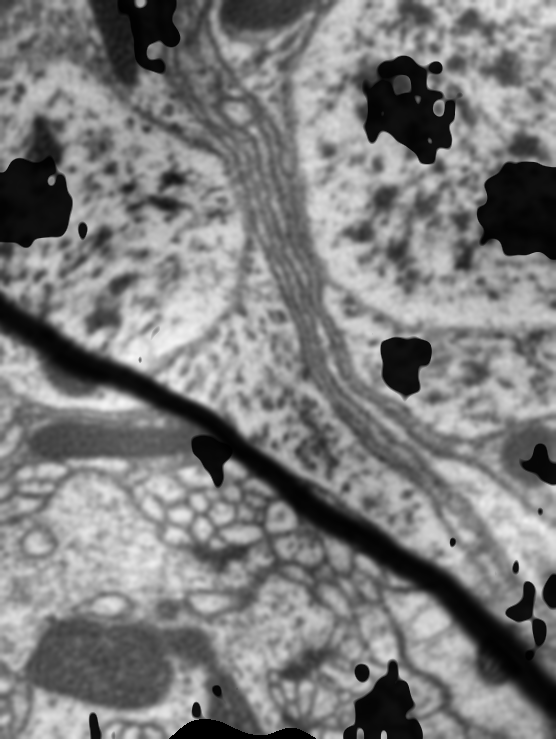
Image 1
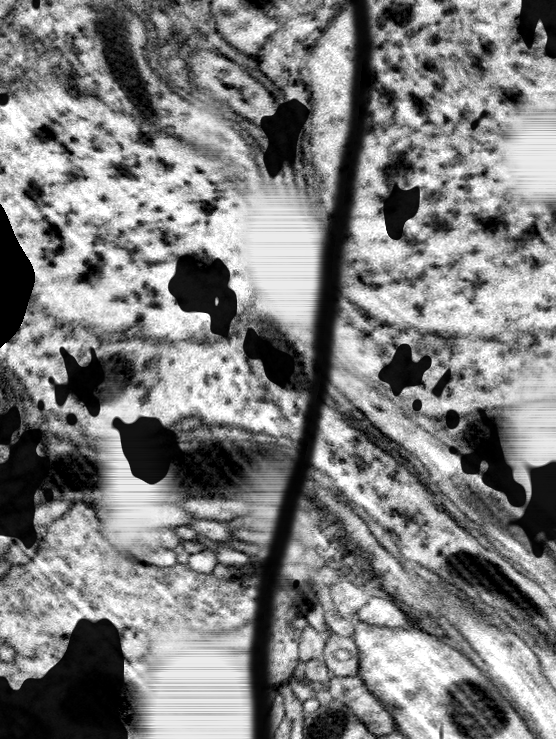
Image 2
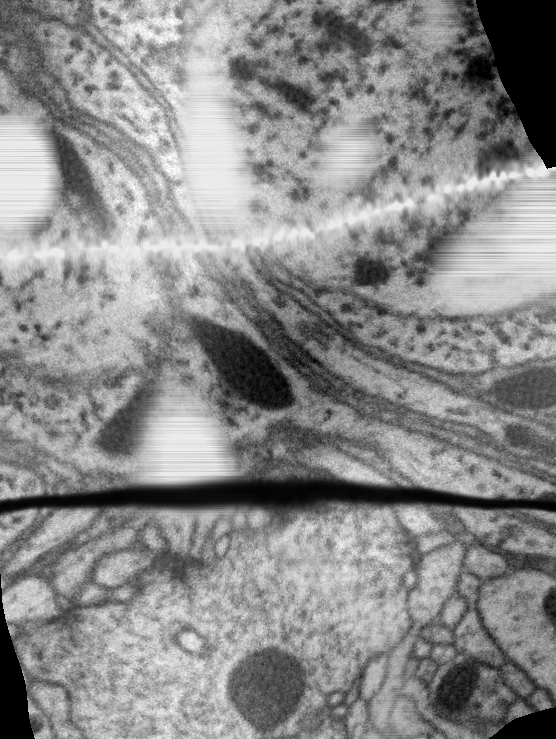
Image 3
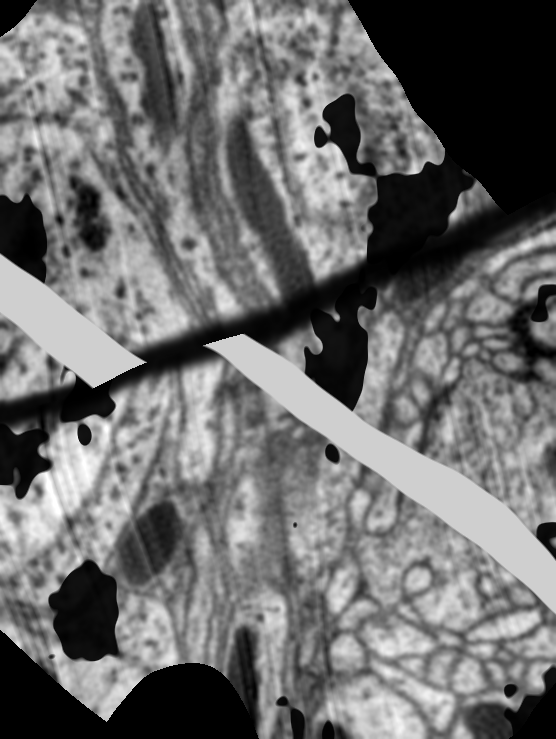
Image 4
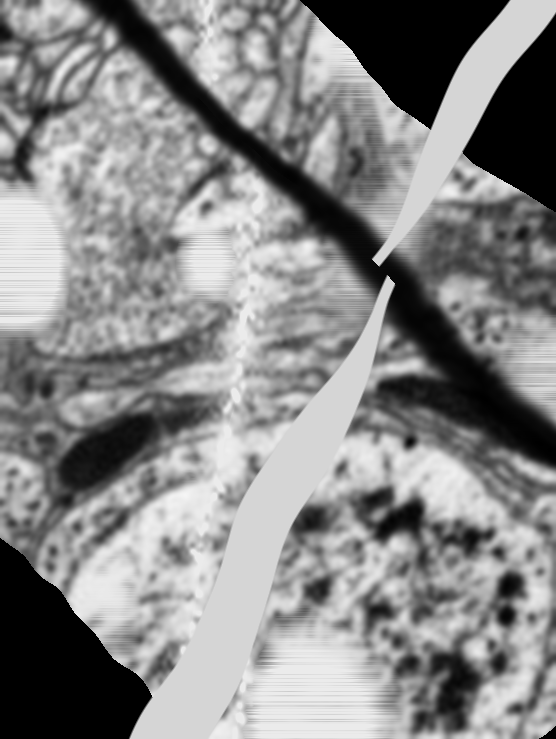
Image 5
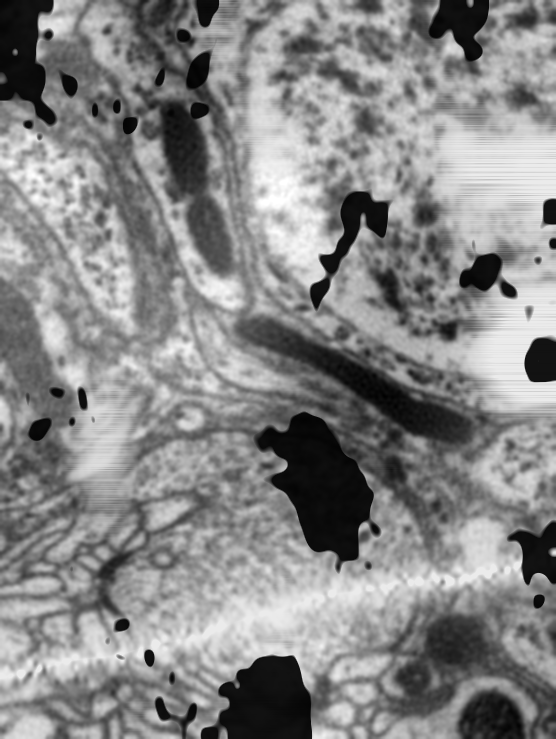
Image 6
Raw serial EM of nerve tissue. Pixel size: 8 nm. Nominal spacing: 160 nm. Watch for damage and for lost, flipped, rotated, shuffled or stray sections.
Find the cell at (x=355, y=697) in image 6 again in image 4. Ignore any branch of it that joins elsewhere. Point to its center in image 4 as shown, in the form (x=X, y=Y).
(x=392, y=637)

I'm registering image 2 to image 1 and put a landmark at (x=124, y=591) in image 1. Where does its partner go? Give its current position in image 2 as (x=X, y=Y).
(x=139, y=632)

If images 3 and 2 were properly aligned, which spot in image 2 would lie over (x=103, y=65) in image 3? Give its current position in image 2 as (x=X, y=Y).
(x=208, y=61)

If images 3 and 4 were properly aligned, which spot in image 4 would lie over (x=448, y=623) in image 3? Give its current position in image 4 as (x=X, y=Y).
(x=413, y=663)

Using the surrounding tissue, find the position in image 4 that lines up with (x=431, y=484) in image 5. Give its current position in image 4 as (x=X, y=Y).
(x=147, y=288)

